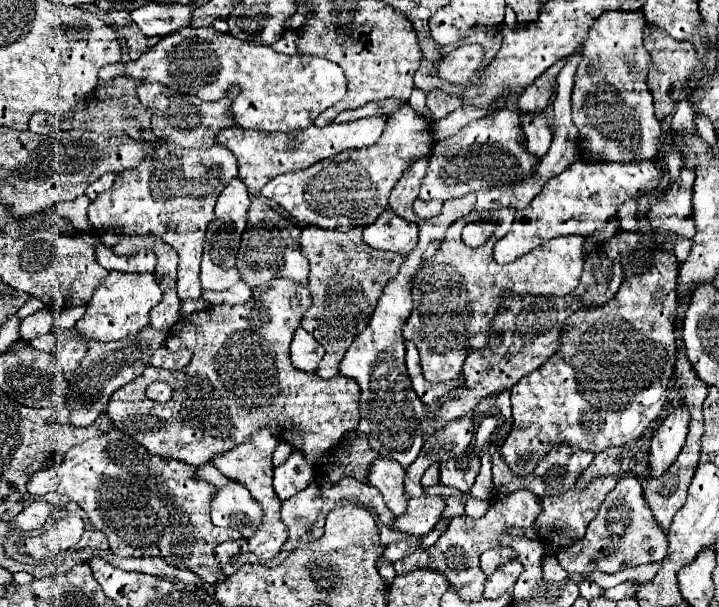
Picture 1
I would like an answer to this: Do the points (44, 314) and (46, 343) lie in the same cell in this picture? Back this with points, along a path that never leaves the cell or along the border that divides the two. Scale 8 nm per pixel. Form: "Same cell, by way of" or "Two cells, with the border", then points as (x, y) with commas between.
Two cells, with the border (29, 341), (33, 340), (36, 336), (41, 336), (42, 334), (47, 334), (48, 332), (51, 332)

